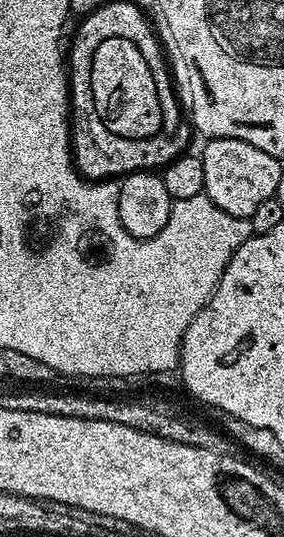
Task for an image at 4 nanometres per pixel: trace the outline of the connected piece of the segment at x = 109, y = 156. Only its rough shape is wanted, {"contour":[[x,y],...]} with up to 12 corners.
{"contour":[[104,122],[71,144],[87,180],[115,180],[167,166],[183,134],[122,138]]}

